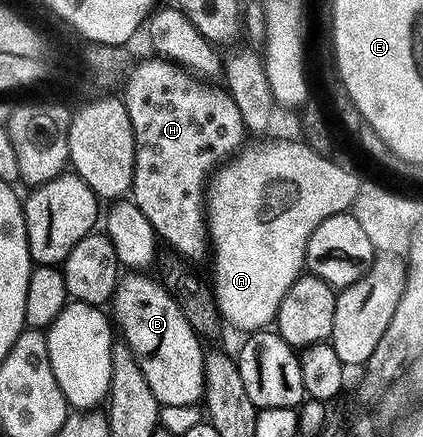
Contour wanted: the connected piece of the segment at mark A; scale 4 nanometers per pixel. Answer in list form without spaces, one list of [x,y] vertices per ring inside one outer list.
[[[260,138],[255,142],[257,144],[245,143],[231,160],[221,164],[211,179],[209,179],[206,189],[206,223],[210,241],[210,261],[212,260],[210,287],[215,293],[215,302],[223,323],[228,326],[233,324],[234,327],[241,328],[244,334],[267,329],[275,321],[278,314],[278,306],[282,306],[282,298],[286,298],[286,290],[290,290],[292,283],[305,271],[310,234],[314,234],[314,230],[326,218],[330,218],[339,212],[349,211],[355,199],[358,198],[362,185],[362,180],[359,180],[350,169],[343,168],[340,164],[335,164],[331,155],[323,156],[320,153],[316,153],[315,150],[300,140],[284,141],[273,138]]]

